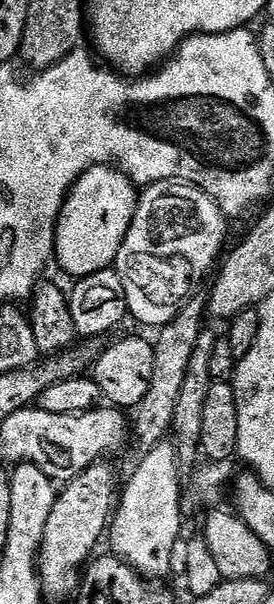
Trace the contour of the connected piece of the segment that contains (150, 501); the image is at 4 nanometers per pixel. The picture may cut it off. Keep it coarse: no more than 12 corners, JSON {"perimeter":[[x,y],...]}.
{"perimeter":[[177,448],[128,476],[107,531],[150,581],[173,567],[183,516]]}

